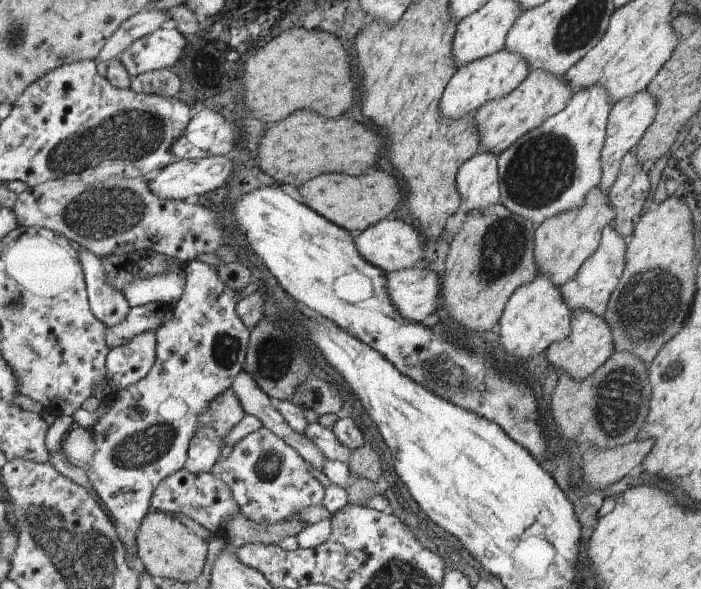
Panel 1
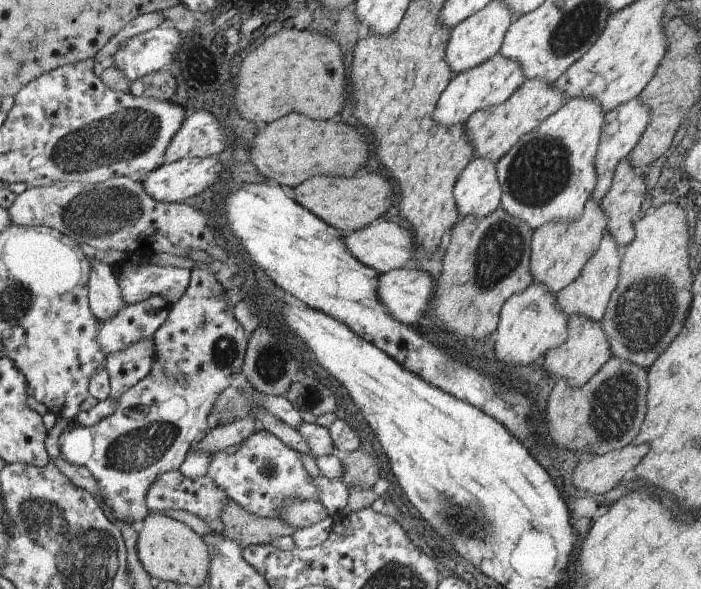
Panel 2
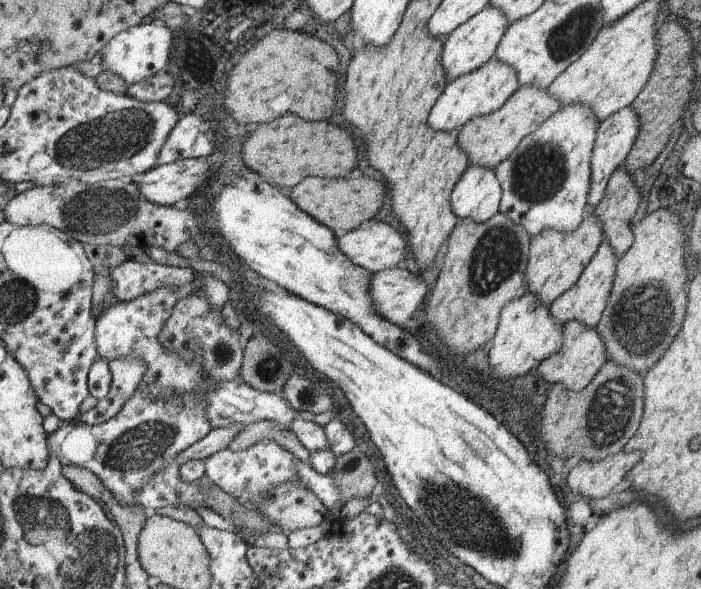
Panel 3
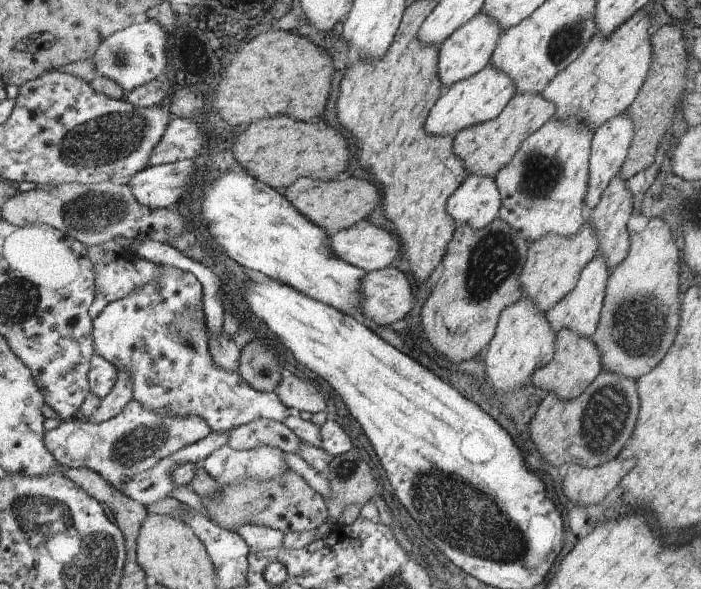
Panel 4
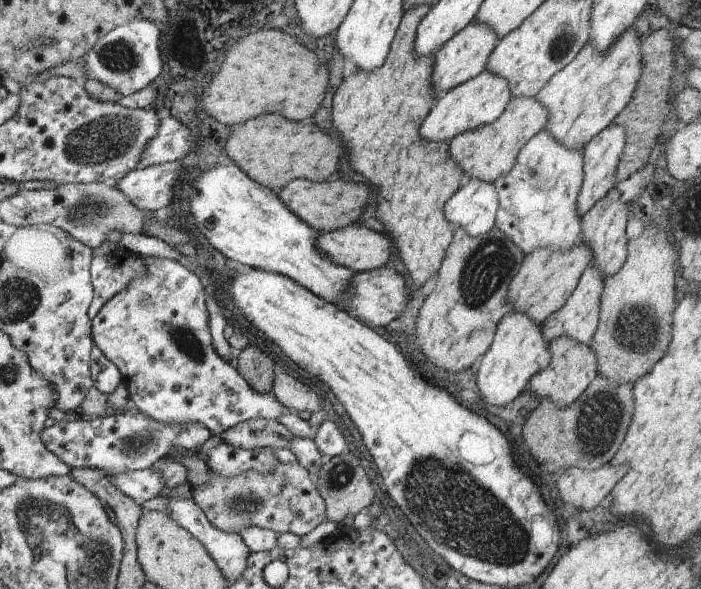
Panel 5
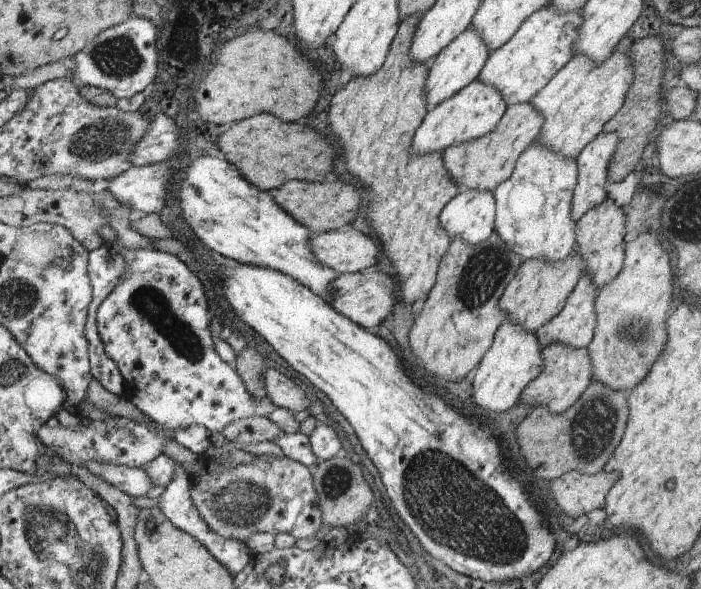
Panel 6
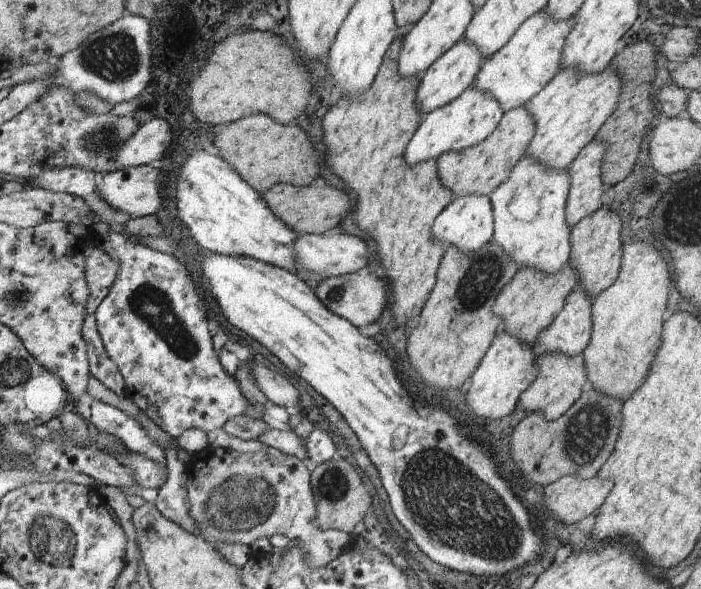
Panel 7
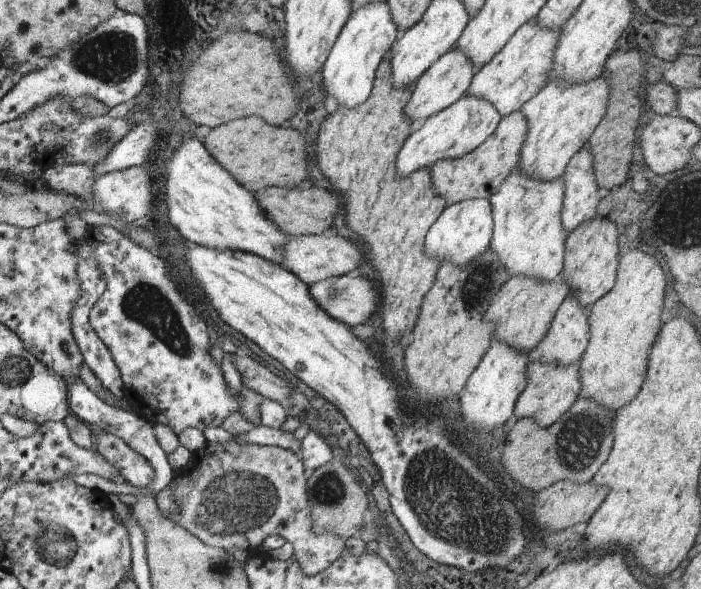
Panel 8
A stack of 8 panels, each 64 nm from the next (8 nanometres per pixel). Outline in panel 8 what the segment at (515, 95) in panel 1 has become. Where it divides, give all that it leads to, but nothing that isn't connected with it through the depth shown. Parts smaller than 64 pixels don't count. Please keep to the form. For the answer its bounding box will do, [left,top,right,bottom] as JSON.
[430,111,528,205]

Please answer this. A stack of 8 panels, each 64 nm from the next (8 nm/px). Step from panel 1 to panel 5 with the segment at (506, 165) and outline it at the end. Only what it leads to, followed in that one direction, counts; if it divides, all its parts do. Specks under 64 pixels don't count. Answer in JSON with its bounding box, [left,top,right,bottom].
[496,128,585,255]

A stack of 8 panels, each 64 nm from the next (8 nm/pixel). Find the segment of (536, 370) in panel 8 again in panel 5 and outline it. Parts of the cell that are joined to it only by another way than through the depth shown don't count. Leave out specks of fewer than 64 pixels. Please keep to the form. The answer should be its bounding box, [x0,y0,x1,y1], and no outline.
[528,337,598,409]

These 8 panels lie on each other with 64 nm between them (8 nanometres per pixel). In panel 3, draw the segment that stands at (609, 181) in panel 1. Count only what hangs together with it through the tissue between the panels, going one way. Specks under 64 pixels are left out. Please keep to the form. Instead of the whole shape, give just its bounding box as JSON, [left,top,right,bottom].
[589,104,642,207]

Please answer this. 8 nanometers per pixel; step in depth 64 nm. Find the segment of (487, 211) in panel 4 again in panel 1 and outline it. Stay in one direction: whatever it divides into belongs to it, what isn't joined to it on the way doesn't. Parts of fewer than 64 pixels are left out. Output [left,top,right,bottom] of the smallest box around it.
[456,149,502,210]

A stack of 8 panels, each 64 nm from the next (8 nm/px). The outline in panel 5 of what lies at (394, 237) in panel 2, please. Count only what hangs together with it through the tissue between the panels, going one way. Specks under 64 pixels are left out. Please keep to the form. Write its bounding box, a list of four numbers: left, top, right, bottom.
[319,222,396,272]

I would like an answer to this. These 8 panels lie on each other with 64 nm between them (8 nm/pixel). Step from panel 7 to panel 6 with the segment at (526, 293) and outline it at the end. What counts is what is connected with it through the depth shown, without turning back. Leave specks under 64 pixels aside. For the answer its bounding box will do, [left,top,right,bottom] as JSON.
[501,251,587,333]

